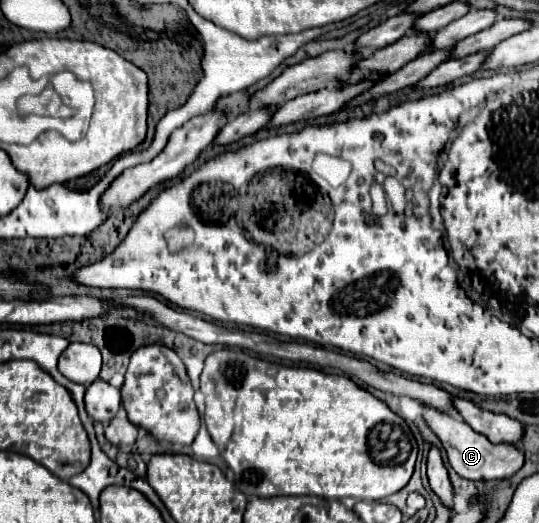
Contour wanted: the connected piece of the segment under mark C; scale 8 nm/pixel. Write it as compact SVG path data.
M423 406L423 420L427 426L437 434L441 440L447 460L451 468L467 480L499 480L499 478L511 478L521 466L523 466L523 452L515 446L507 444L491 444L487 436L475 432L469 424L465 424L457 414L449 412L435 412L435 408L425 408Z

